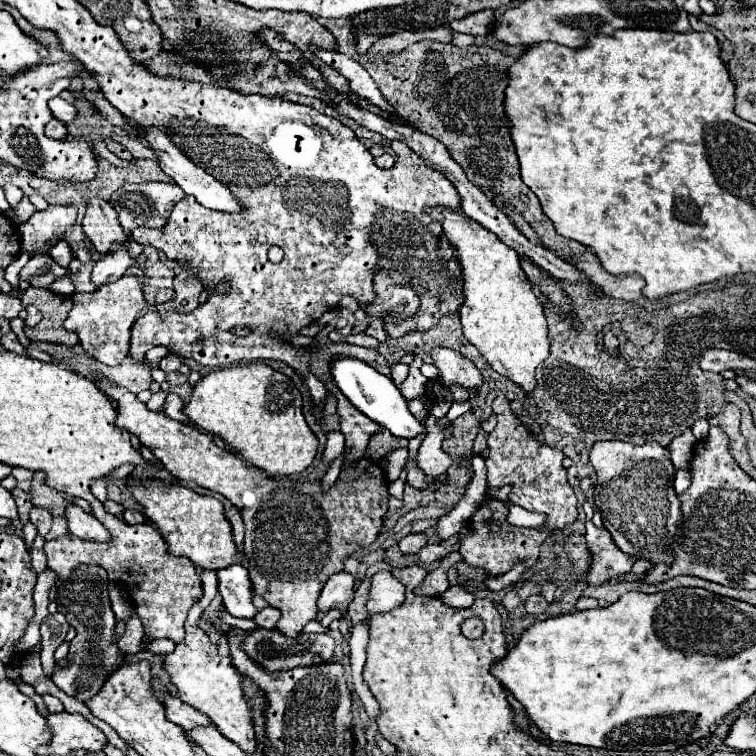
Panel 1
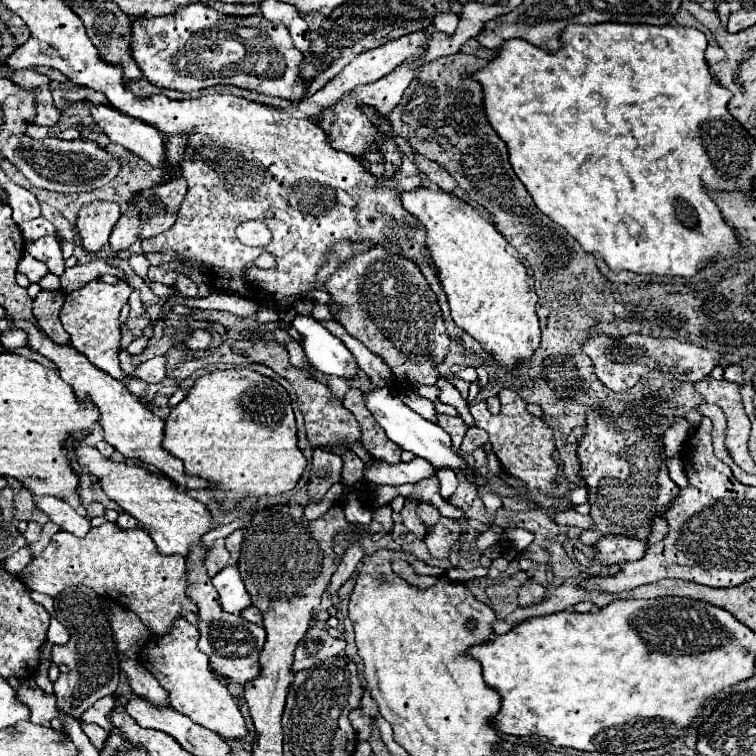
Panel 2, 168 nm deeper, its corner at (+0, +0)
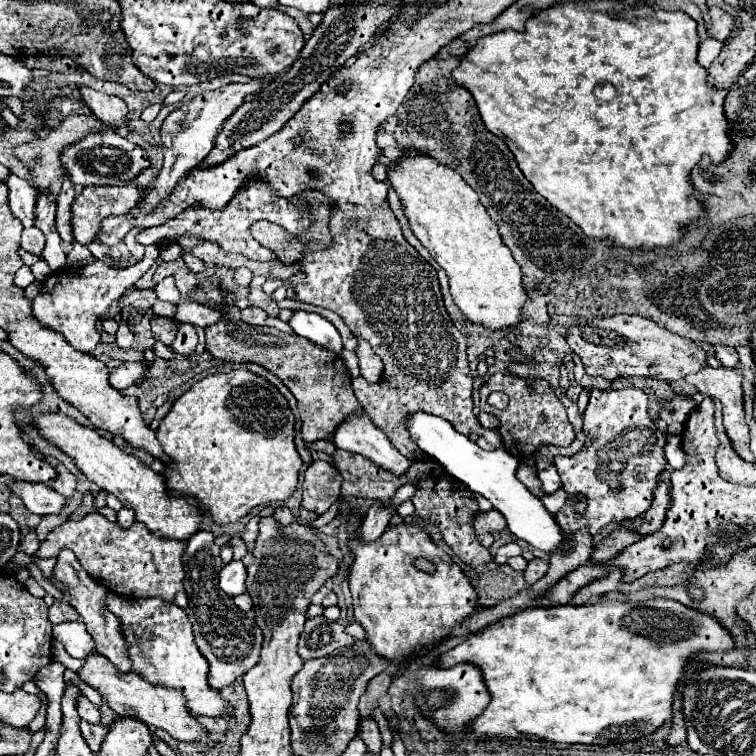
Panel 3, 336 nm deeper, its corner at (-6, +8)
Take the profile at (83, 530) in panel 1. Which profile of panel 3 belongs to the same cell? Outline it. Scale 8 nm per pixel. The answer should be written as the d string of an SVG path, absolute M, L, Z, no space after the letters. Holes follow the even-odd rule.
M16 480L8 488L12 494L20 496L20 500L28 508L28 512L40 514L40 516L58 514L60 508L64 506L64 500L66 500L64 496L60 496L58 492L54 492L52 488L48 488L44 484L32 484L32 482Z

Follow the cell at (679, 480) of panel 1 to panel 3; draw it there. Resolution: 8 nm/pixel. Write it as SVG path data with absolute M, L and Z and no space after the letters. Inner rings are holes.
M666 434L666 462L670 464L670 468L682 468L684 466L684 450L680 444L682 436L680 434Z

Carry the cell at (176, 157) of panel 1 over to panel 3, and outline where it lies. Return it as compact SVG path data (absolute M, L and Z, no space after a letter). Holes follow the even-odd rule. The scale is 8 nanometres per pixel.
M80 86L80 96L86 102L86 106L92 110L92 114L104 122L104 124L114 124L120 126L128 114L128 108L124 104L124 100L120 100L118 96L110 96L106 92L98 92L92 90L88 86Z

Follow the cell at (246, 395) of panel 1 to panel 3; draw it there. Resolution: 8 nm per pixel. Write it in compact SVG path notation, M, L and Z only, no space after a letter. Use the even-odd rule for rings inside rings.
M244 368L212 374L196 382L172 404L156 436L170 458L164 470L168 492L180 498L196 498L200 506L208 508L216 524L230 524L256 506L288 500L296 490L302 460L294 448L294 414L286 398L270 382Z

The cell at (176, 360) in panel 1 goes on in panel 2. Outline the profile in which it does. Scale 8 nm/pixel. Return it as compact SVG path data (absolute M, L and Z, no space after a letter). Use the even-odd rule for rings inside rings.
M156 356L156 358L152 358L152 360L142 362L132 376L142 378L142 380L146 380L148 384L158 384L158 382L162 382L162 380L166 378L166 372L168 372L166 356Z

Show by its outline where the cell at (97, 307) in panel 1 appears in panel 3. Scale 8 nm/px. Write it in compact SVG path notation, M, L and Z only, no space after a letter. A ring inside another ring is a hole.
M152 244L152 246L146 246L144 258L130 268L114 270L114 268L106 266L104 262L94 260L78 270L62 268L60 272L52 272L50 278L42 282L40 294L32 300L32 316L44 328L60 332L72 348L88 354L100 342L100 332L94 326L96 320L100 318L100 314L112 302L116 302L128 288L132 288L142 278L142 274L156 262L158 256L160 256L160 248L158 248L158 244Z

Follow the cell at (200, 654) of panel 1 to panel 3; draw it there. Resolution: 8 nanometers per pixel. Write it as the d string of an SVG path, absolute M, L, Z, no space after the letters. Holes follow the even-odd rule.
M108 592L104 604L120 620L120 628L124 632L124 638L128 640L132 672L142 674L146 680L152 680L152 684L164 684L168 688L180 690L184 694L186 708L194 716L216 718L232 714L228 702L224 702L220 694L208 686L208 662L196 648L192 624L188 622L188 616L182 608L172 602L164 602L162 598L130 600L112 592Z

